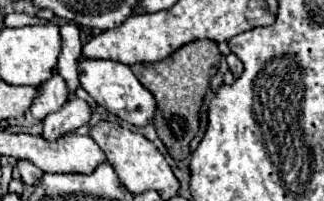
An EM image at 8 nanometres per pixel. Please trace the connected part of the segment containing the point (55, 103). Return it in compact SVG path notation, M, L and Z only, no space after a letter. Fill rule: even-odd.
M55 69L53 77L39 87L39 95L35 97L31 105L31 113L33 117L43 121L45 115L57 111L67 99L69 99L69 87L65 79L59 75L59 69Z

